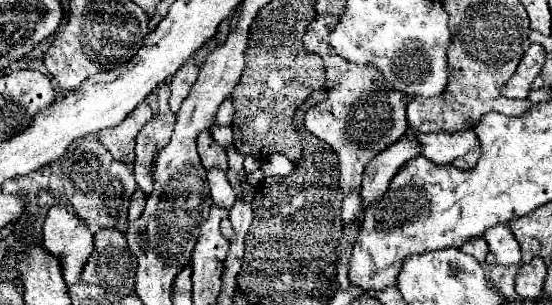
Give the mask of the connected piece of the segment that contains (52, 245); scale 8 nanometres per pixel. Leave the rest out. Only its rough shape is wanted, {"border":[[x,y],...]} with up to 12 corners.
{"border":[[66,207],[48,209],[44,247],[60,259],[68,285],[92,253],[94,235]]}

